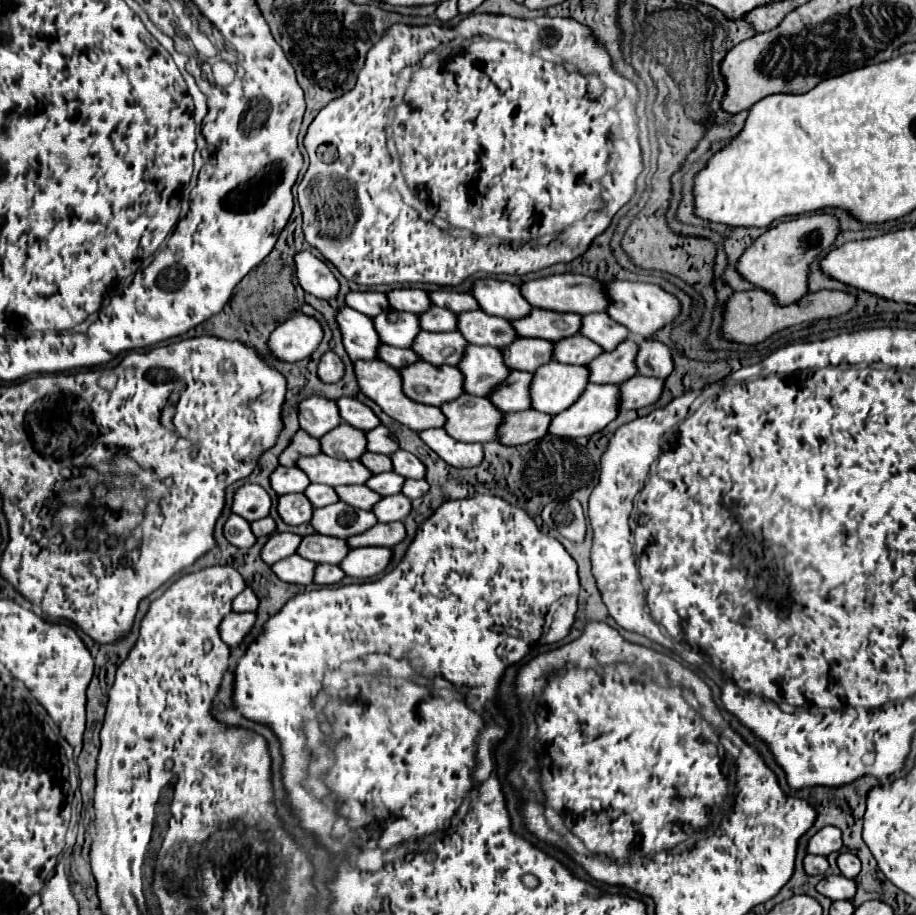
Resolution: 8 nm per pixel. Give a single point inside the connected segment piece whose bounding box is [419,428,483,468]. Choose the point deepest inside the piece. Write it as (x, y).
(458, 454)

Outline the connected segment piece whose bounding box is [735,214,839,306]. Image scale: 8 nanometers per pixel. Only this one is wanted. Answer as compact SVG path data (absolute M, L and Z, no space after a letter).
M829 214L801 216L789 222L781 222L763 232L737 260L735 270L753 286L769 292L775 304L791 304L807 294L809 264L827 250L837 236L837 218Z

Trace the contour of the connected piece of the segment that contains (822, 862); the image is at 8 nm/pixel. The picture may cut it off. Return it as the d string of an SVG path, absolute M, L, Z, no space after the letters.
M807 854L805 860L803 860L803 868L809 876L817 876L817 874L825 874L829 864L827 864L827 858L823 856L813 856L813 854Z

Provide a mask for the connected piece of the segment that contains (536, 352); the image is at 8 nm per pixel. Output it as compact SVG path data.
M515 338L503 350L503 362L509 370L535 372L539 364L551 362L551 342L539 338Z

